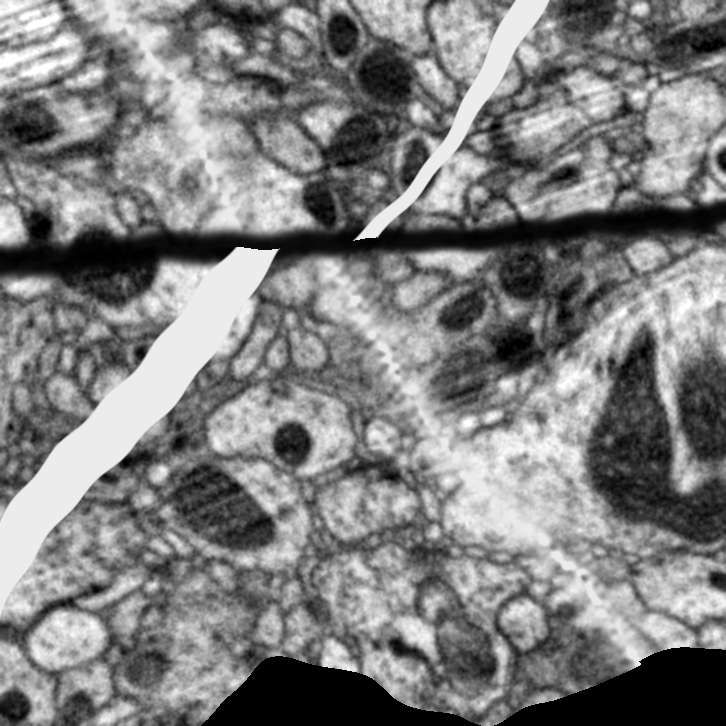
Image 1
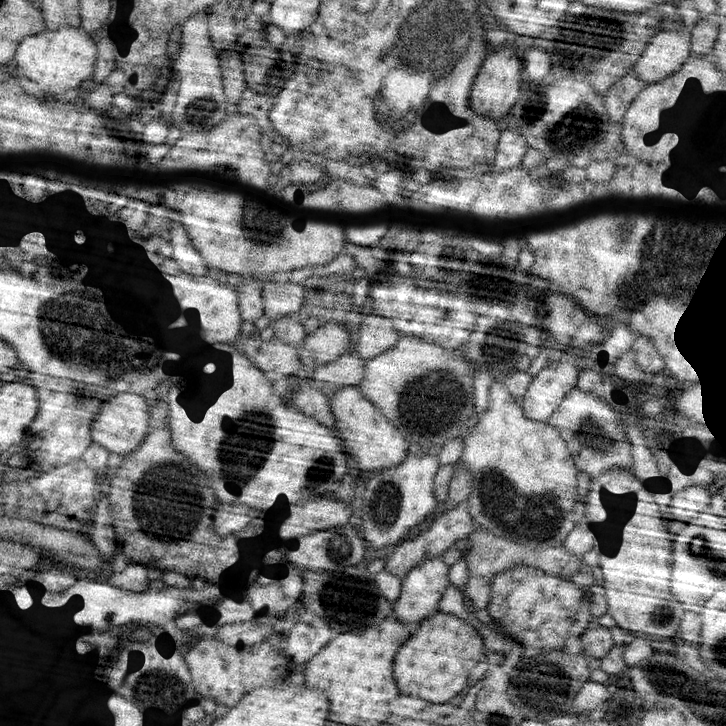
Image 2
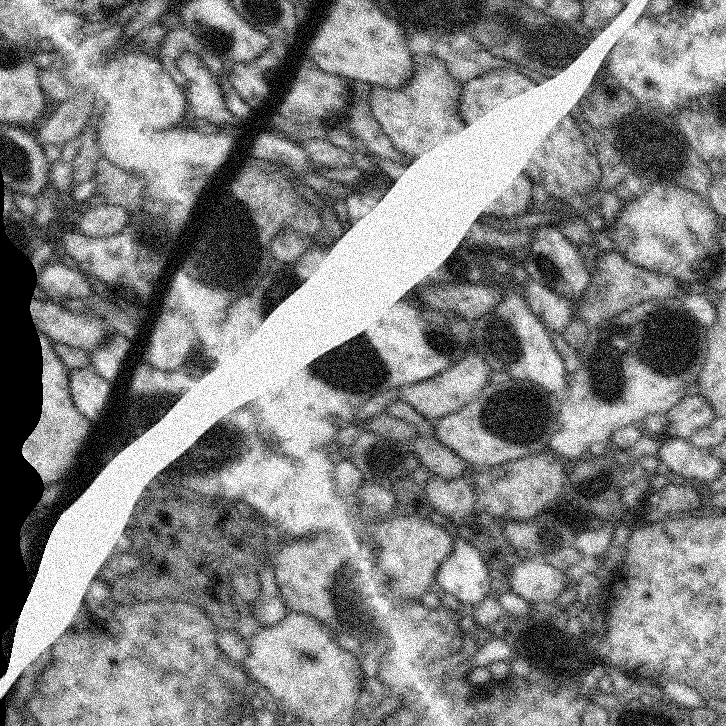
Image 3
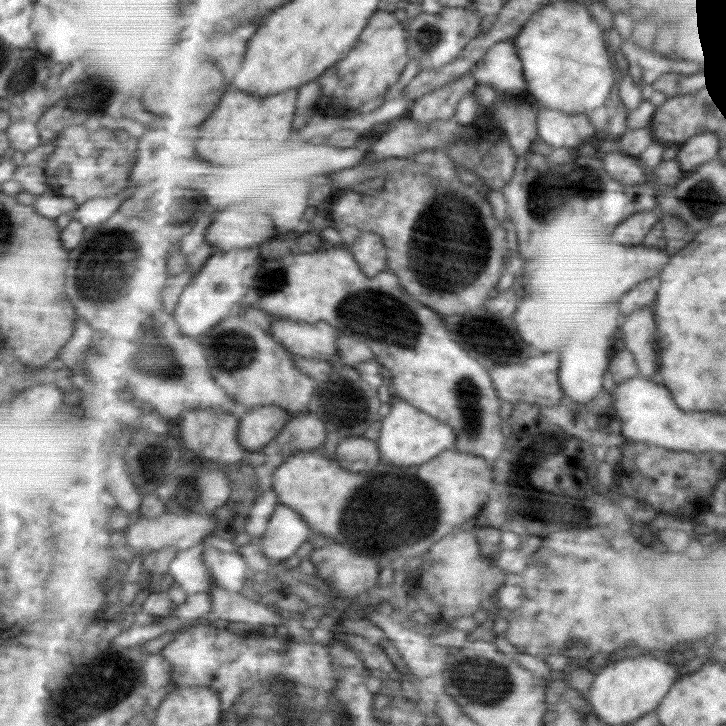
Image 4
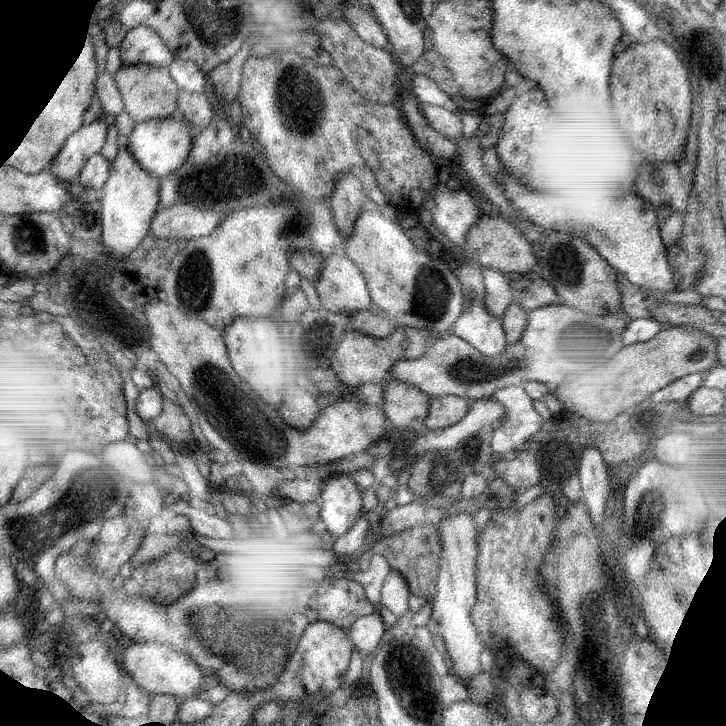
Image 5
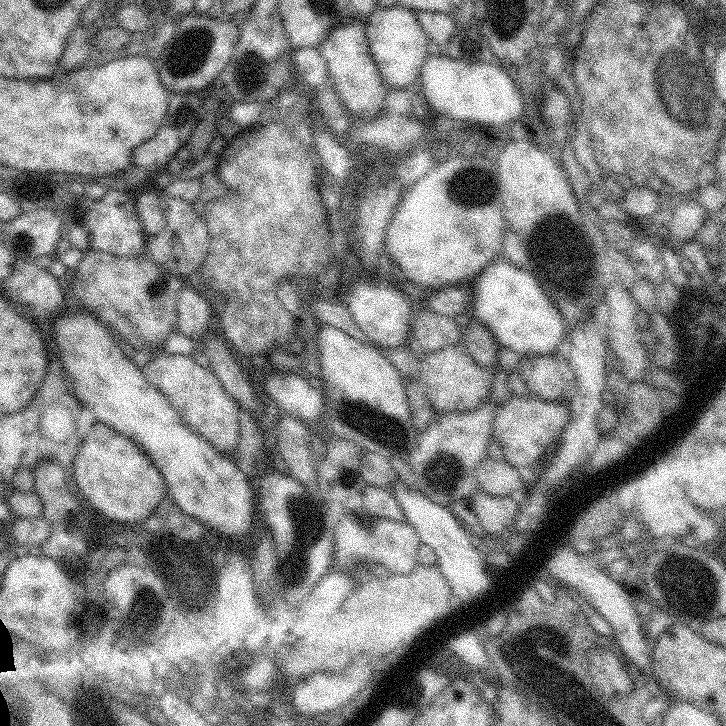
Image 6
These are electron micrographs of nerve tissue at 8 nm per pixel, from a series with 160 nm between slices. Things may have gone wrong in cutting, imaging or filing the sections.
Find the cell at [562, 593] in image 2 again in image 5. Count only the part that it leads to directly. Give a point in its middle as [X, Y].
[689, 267]

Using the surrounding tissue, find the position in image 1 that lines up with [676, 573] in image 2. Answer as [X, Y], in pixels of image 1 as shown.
[715, 137]

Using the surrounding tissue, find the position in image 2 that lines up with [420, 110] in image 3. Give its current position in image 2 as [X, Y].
[360, 657]

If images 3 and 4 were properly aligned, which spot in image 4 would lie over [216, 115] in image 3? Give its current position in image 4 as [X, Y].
[498, 71]

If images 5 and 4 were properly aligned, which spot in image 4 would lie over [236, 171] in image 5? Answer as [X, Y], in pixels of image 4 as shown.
[484, 329]

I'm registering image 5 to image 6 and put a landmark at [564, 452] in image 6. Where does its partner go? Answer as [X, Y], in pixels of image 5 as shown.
[360, 456]

